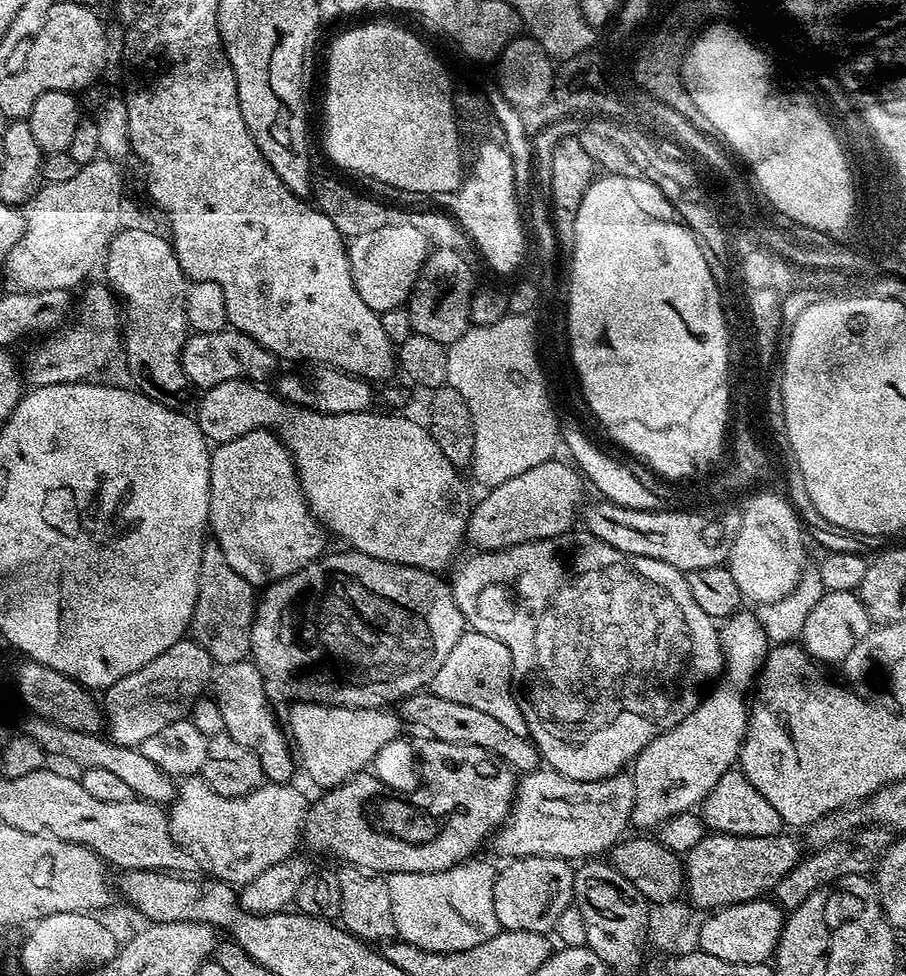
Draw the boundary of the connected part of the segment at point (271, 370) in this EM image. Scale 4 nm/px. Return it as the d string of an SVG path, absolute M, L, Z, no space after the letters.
M225 326L217 332L192 332L184 343L180 361L182 370L186 370L189 385L199 390L207 390L231 380L268 382L264 380L271 381L277 375L278 365L277 357L271 352L267 352L254 338L237 332L231 326Z

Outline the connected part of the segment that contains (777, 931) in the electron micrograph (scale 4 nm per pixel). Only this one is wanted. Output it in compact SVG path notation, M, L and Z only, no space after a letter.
M765 894L746 898L746 902L738 902L734 906L726 906L717 912L709 912L704 917L704 925L701 928L700 942L703 951L708 956L718 958L742 958L743 960L776 960L784 948L784 942L792 928L794 919L793 909L788 909L774 894Z

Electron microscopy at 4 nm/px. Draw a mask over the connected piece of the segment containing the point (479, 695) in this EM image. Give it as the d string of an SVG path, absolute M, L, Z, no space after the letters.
M474 630L470 633L466 642L462 642L458 650L454 650L454 658L450 658L450 662L446 662L446 666L440 671L439 684L439 691L443 695L477 707L499 721L517 739L533 742L532 727L516 693L518 658L514 650L510 650L510 646L506 646L506 642L498 638L498 634L490 634L483 630Z

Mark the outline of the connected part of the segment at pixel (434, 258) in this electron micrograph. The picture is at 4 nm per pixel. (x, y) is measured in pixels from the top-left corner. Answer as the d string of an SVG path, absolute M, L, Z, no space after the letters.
M441 248L429 251L428 260L420 271L416 288L412 292L412 299L406 305L412 319L413 333L434 338L447 346L468 333L472 324L470 304L474 283L472 284L472 268L464 259L466 256L463 252Z

